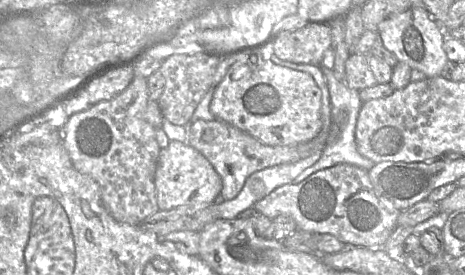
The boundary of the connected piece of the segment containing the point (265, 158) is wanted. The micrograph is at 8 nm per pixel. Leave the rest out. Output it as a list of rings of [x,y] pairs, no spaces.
[[[346,112],[338,113],[336,121],[331,121],[330,133],[320,133],[311,141],[285,146],[266,145],[253,136],[218,119],[214,121],[197,120],[187,125],[187,143],[200,152],[213,166],[222,180],[220,197],[224,200],[235,198],[243,188],[246,179],[262,169],[287,164],[306,158],[316,152],[322,152],[325,146],[334,141],[341,133],[346,122]]]

